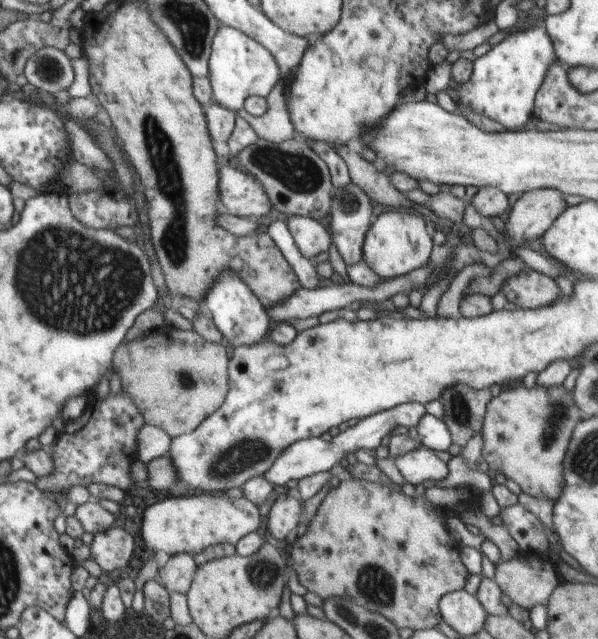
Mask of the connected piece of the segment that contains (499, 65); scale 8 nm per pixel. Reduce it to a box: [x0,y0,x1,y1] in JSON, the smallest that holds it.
[451,27,556,131]

